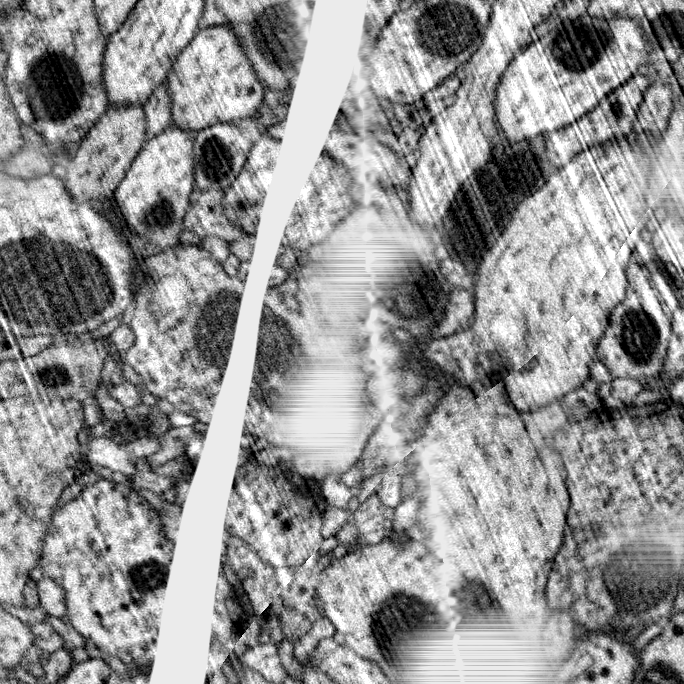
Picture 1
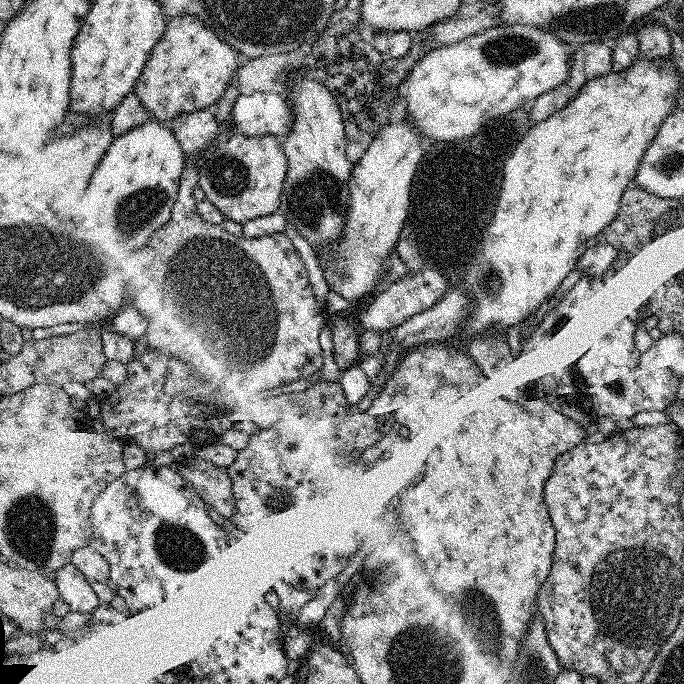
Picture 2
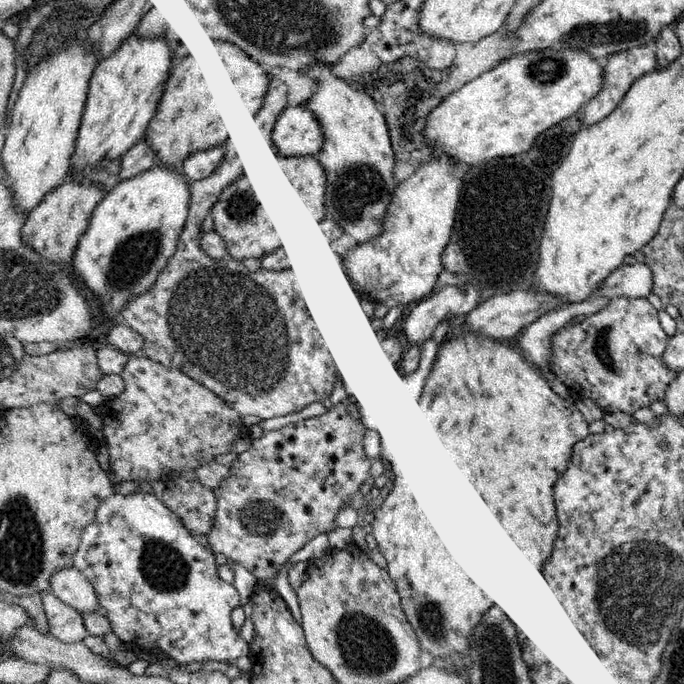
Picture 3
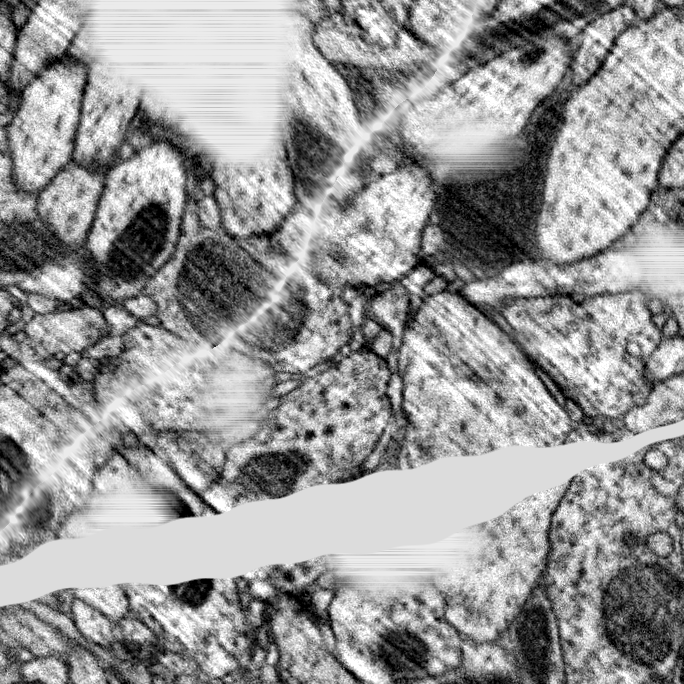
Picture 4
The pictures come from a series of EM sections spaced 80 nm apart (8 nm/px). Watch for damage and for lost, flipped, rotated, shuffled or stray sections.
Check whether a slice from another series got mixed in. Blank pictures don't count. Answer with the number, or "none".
none

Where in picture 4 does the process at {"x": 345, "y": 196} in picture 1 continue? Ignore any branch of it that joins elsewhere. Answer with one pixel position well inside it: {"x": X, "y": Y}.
{"x": 254, "y": 188}

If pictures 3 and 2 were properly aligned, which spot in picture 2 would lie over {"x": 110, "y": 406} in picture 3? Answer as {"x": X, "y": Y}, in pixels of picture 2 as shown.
{"x": 108, "y": 393}

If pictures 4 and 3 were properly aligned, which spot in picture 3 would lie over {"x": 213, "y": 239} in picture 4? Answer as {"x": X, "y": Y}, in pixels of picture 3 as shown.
{"x": 206, "y": 267}

